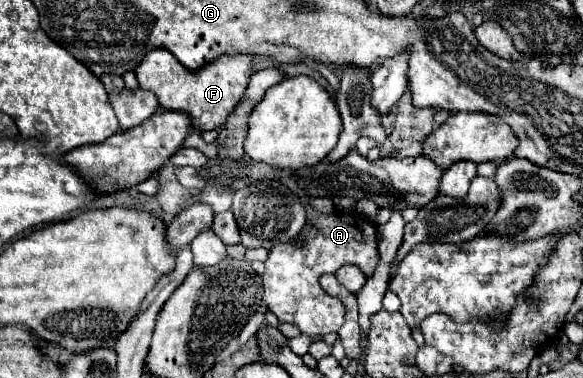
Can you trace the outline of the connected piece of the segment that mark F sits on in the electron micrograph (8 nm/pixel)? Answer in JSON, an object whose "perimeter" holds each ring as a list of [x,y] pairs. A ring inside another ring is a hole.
{"perimeter":[[[155,49],[149,51],[143,63],[135,69],[135,77],[141,89],[155,93],[163,109],[187,113],[195,129],[211,131],[221,127],[227,115],[241,101],[249,83],[247,71],[251,63],[253,63],[251,55],[227,55],[227,57],[219,57],[217,63],[209,63],[201,71],[185,71],[185,67],[169,51]]]}

